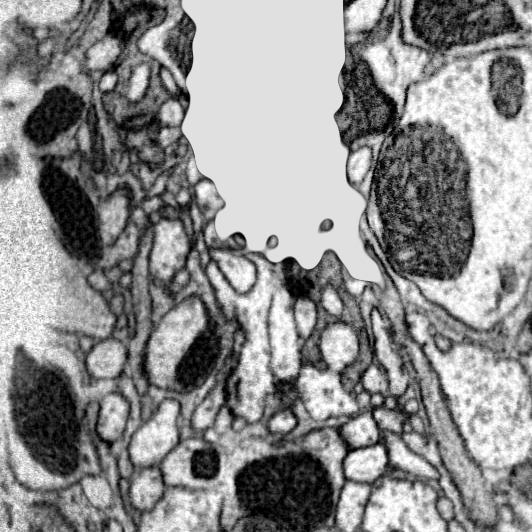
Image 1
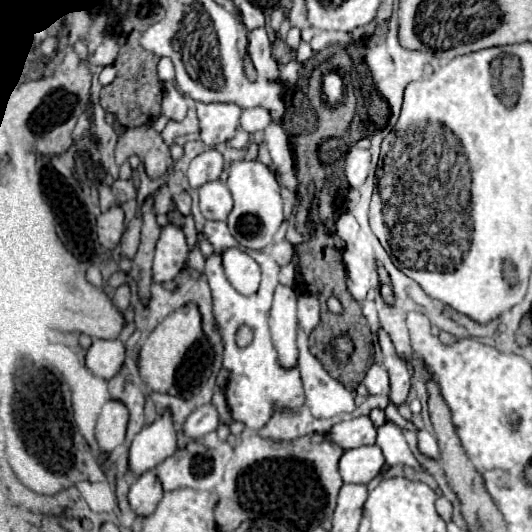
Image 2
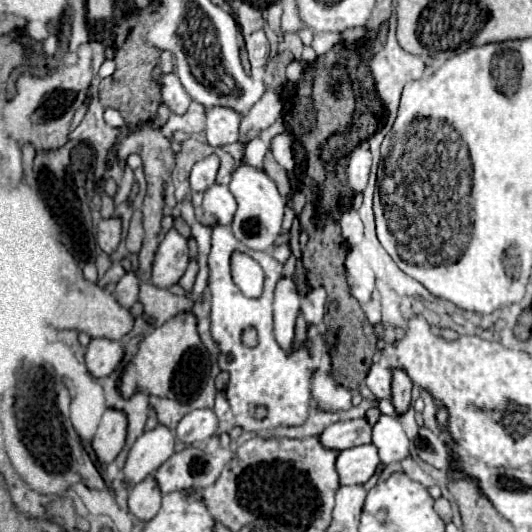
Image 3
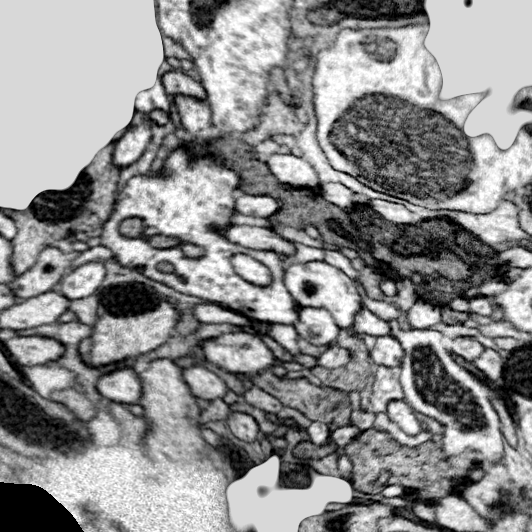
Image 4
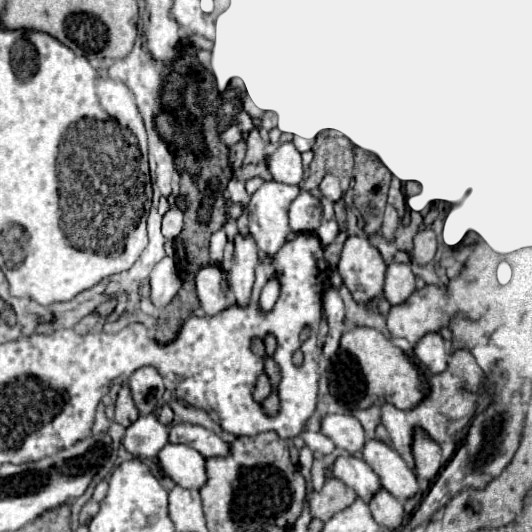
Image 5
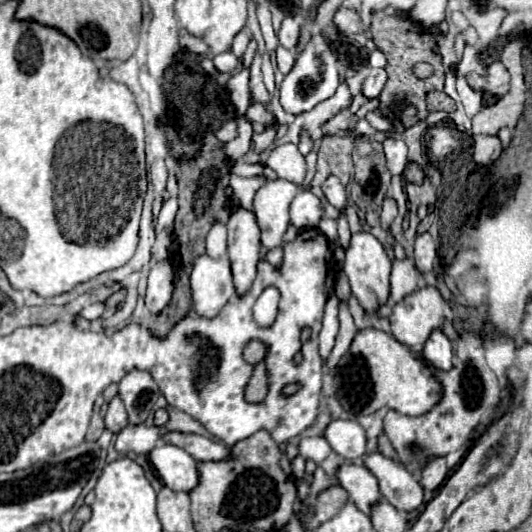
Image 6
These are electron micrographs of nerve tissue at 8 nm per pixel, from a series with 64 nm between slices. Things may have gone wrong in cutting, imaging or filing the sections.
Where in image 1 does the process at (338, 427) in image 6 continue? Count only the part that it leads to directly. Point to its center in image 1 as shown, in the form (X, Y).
(203, 416)

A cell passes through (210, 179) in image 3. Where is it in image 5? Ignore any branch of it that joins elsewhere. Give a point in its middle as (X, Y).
(331, 187)

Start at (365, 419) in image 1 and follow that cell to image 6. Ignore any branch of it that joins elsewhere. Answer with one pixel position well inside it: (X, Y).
(204, 450)

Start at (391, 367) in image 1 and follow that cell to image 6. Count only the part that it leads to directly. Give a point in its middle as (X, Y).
(116, 419)

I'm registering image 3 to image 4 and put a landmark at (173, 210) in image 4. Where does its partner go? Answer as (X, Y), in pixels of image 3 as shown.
(291, 376)

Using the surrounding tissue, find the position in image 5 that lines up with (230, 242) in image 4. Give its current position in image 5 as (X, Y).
(256, 310)

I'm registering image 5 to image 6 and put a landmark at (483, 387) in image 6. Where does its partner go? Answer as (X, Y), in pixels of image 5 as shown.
(477, 384)

